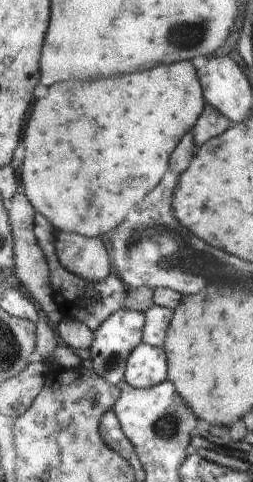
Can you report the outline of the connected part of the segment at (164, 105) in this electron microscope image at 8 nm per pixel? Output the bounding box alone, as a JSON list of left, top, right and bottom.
[19,60,206,238]

